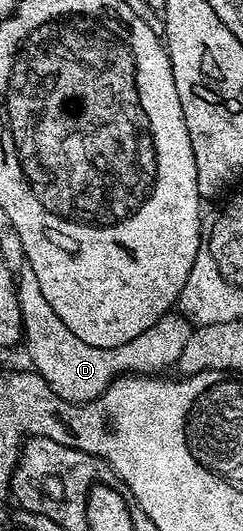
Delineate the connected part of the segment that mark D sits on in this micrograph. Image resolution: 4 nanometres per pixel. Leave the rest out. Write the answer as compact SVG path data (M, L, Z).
M24 264L23 268L17 273L17 288L19 290L19 306L21 307L21 315L23 316L23 336L25 338L25 346L27 345L27 353L31 356L34 372L39 373L45 379L45 383L49 383L49 387L61 399L72 401L74 405L84 405L87 401L94 401L103 394L106 389L118 377L124 375L159 375L170 367L178 366L181 359L181 351L185 351L185 343L189 343L193 332L193 325L186 317L178 312L172 311L164 315L161 320L153 327L149 327L149 331L141 331L141 335L137 335L137 339L129 339L129 343L121 343L121 347L89 347L89 343L81 343L81 339L77 339L77 335L73 335L73 331L69 331L69 327L65 327L65 323L61 323L61 319L57 315L57 311L53 311L53 307L49 307L49 299L45 299L45 295L41 295L41 283L37 283L37 275L33 275L33 267Z

